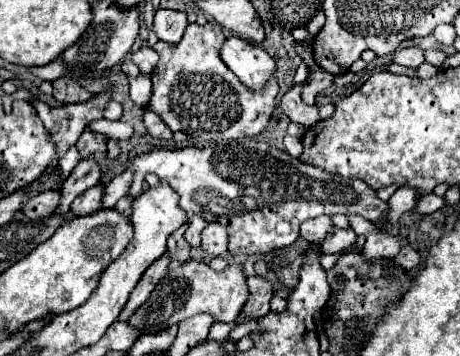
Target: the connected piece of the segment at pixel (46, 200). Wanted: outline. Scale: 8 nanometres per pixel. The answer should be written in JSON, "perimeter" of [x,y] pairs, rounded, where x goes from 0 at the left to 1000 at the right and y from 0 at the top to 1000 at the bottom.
{"perimeter":[[[91,537],[87,548],[57,565],[43,593],[70,621],[109,610],[117,598],[117,576],[126,576],[126,553],[130,553],[130,537]]]}

